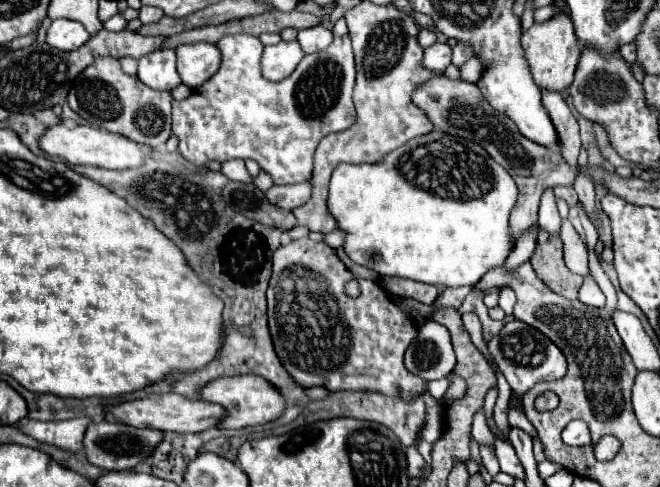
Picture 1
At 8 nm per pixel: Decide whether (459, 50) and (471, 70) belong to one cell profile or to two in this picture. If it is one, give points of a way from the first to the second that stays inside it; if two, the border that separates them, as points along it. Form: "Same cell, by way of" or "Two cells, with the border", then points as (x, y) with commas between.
Two cells, with the border (460, 68), (462, 65), (464, 65), (464, 63), (466, 63), (466, 61), (469, 61), (472, 57), (475, 56)

